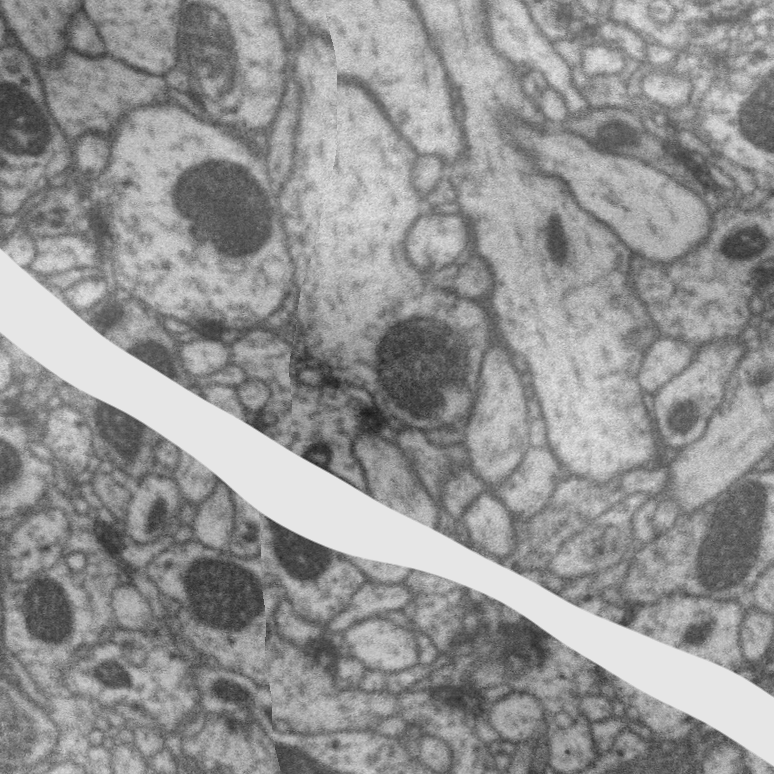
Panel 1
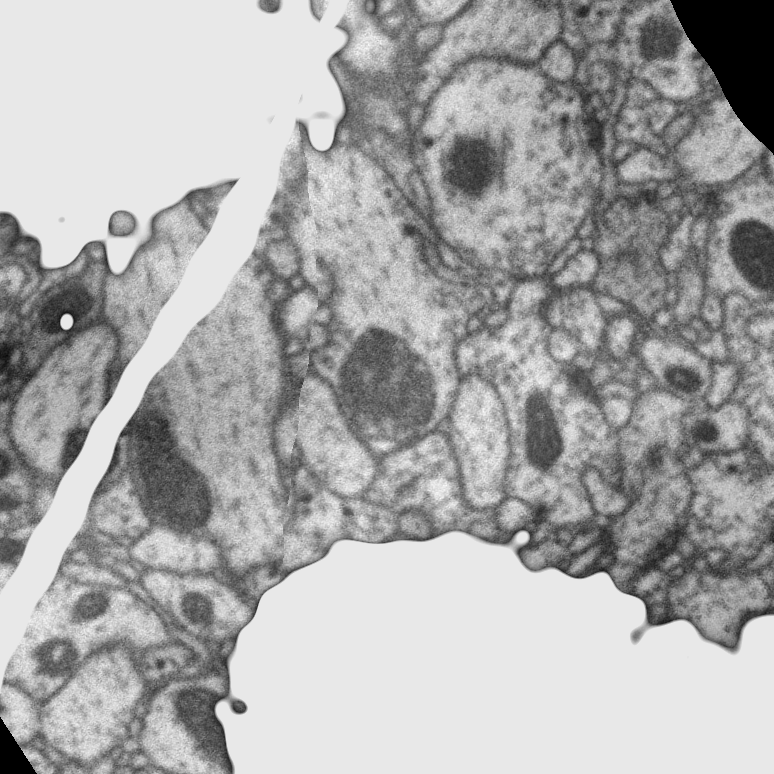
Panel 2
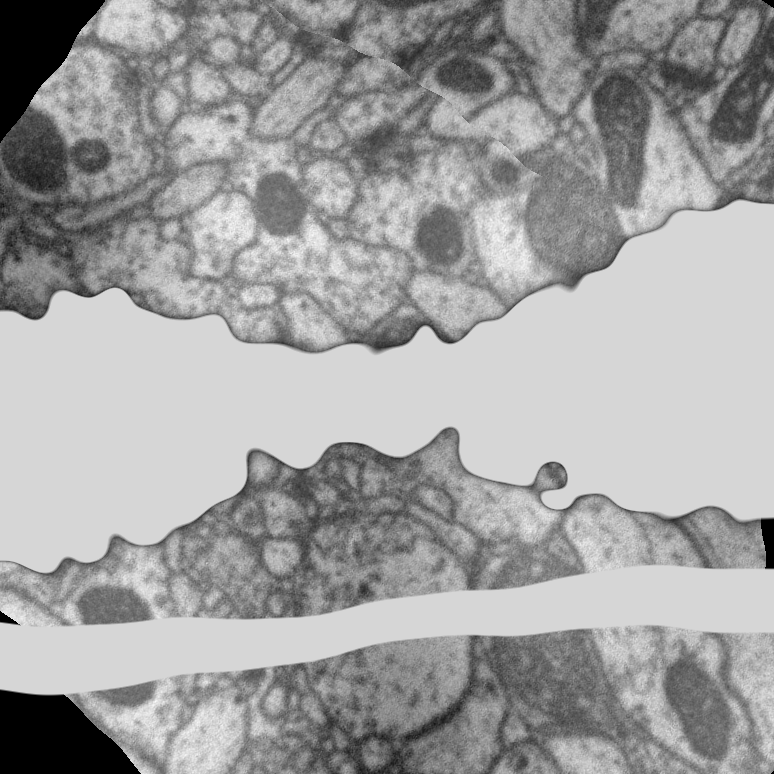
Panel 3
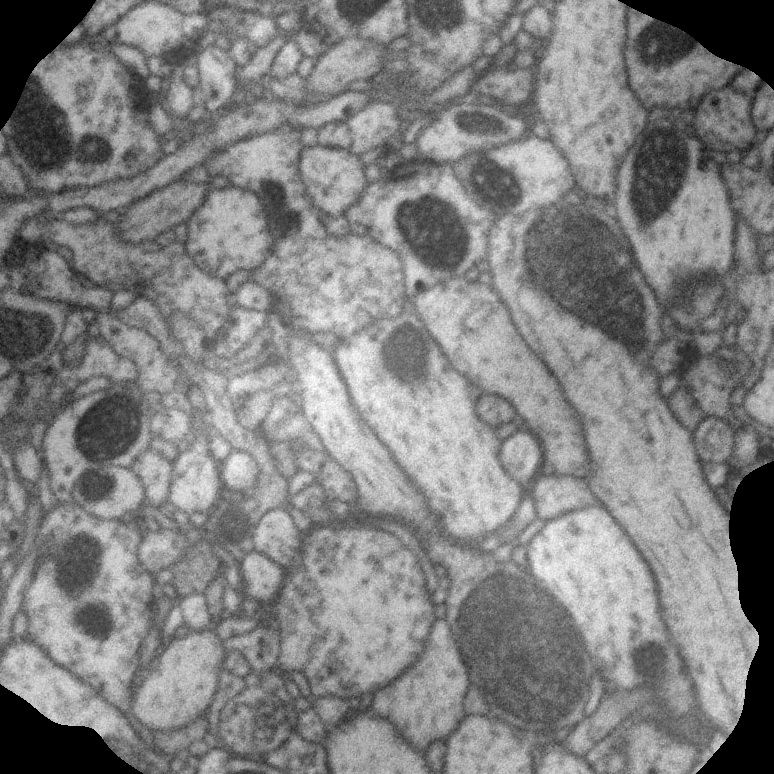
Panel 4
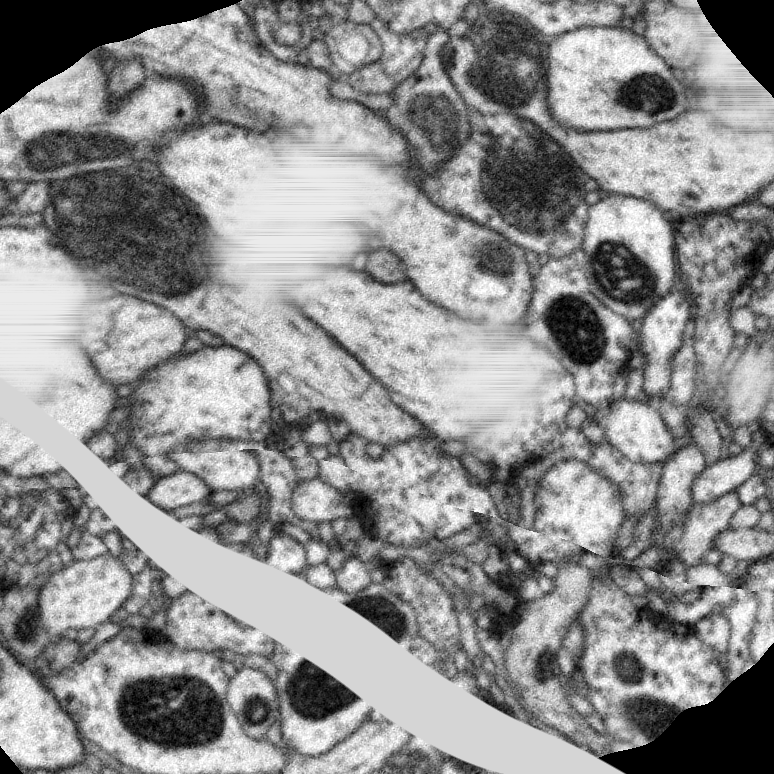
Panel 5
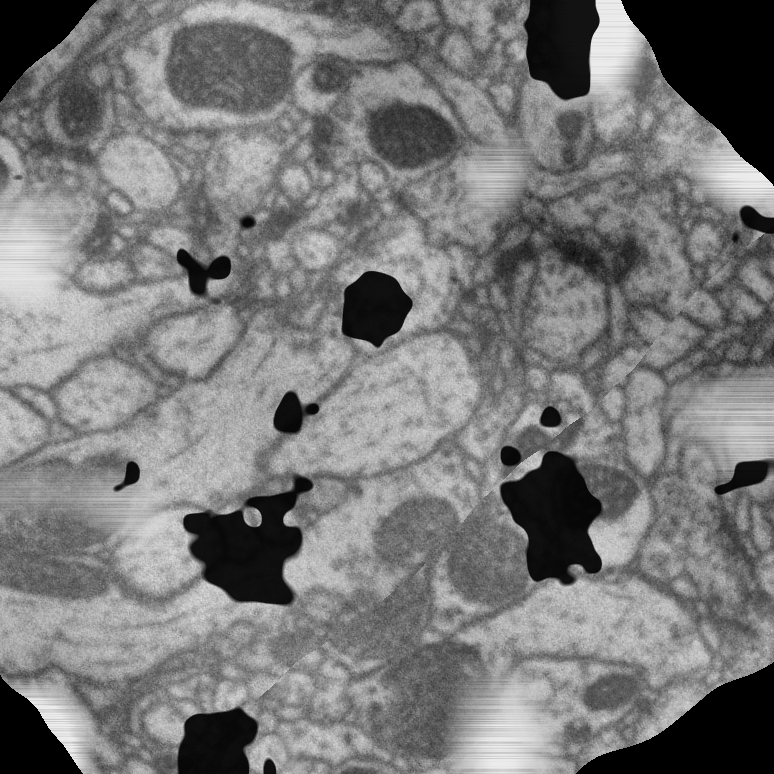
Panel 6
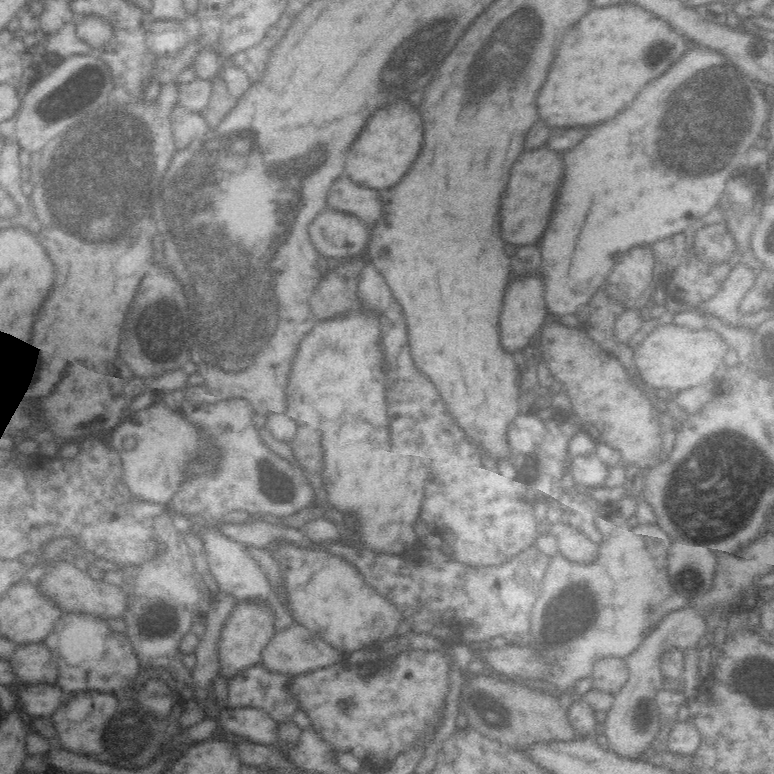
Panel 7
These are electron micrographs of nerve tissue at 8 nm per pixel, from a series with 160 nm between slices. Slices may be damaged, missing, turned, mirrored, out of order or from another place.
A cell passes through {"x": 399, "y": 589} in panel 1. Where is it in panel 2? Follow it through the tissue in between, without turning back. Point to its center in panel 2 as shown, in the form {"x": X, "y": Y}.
{"x": 514, "y": 515}

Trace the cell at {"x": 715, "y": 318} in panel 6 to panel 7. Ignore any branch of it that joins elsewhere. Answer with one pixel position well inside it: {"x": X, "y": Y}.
{"x": 294, "y": 651}

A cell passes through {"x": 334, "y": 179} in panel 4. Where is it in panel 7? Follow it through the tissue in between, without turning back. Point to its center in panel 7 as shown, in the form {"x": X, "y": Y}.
{"x": 251, "y": 624}

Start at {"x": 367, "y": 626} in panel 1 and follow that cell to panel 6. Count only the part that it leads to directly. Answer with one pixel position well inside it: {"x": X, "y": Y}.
{"x": 566, "y": 309}

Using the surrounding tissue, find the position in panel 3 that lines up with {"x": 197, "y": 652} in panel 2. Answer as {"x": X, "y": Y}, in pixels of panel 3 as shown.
{"x": 470, "y": 42}

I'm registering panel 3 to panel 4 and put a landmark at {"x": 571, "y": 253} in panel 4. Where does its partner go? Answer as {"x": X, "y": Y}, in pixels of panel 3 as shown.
{"x": 571, "y": 235}

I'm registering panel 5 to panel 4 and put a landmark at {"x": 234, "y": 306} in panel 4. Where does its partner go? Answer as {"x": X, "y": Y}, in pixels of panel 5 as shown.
{"x": 467, "y": 517}

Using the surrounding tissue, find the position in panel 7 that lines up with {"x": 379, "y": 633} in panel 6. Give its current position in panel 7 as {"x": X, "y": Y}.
{"x": 185, "y": 192}

